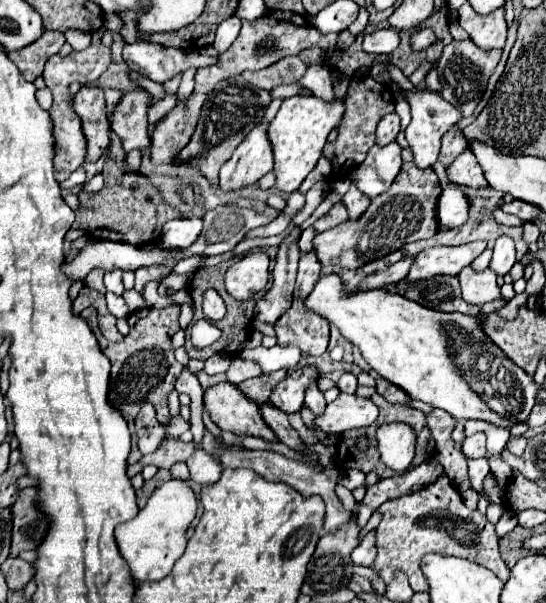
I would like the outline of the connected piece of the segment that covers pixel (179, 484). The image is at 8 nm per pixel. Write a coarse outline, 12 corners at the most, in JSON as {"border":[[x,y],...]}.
{"border":[[158,486],[114,530],[132,578],[160,580],[184,554],[196,496]]}

